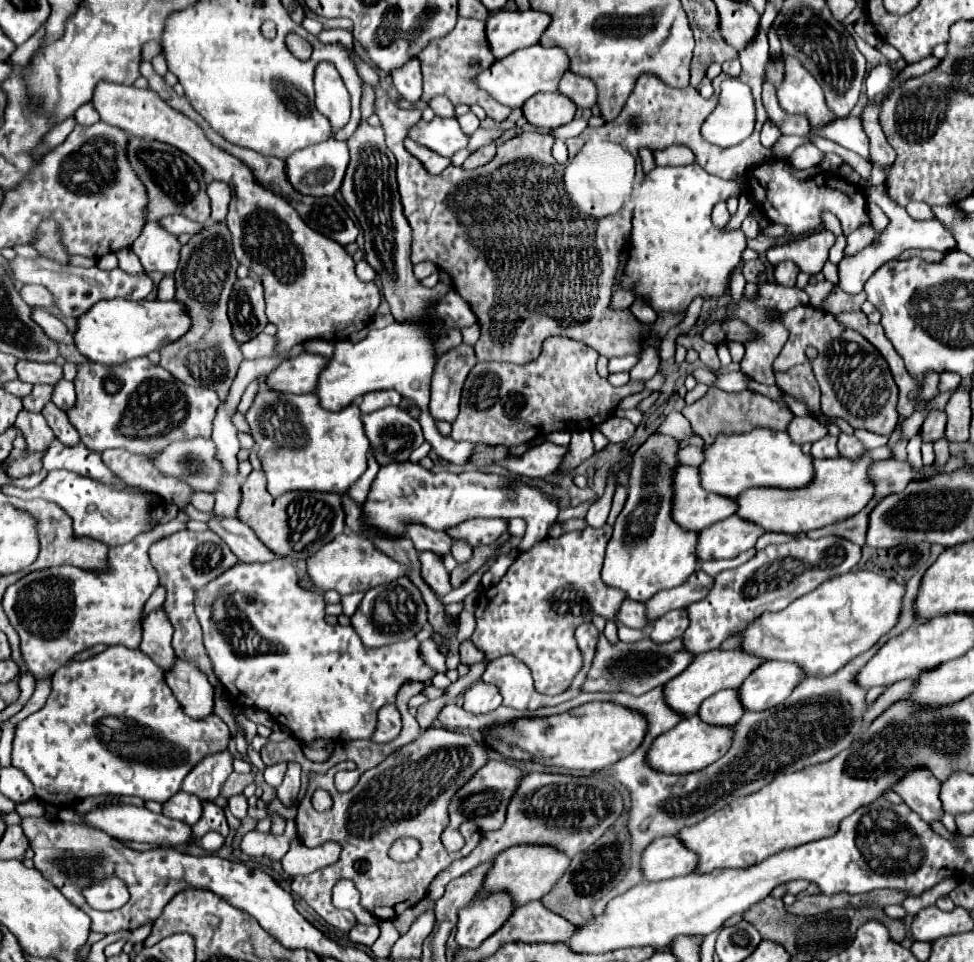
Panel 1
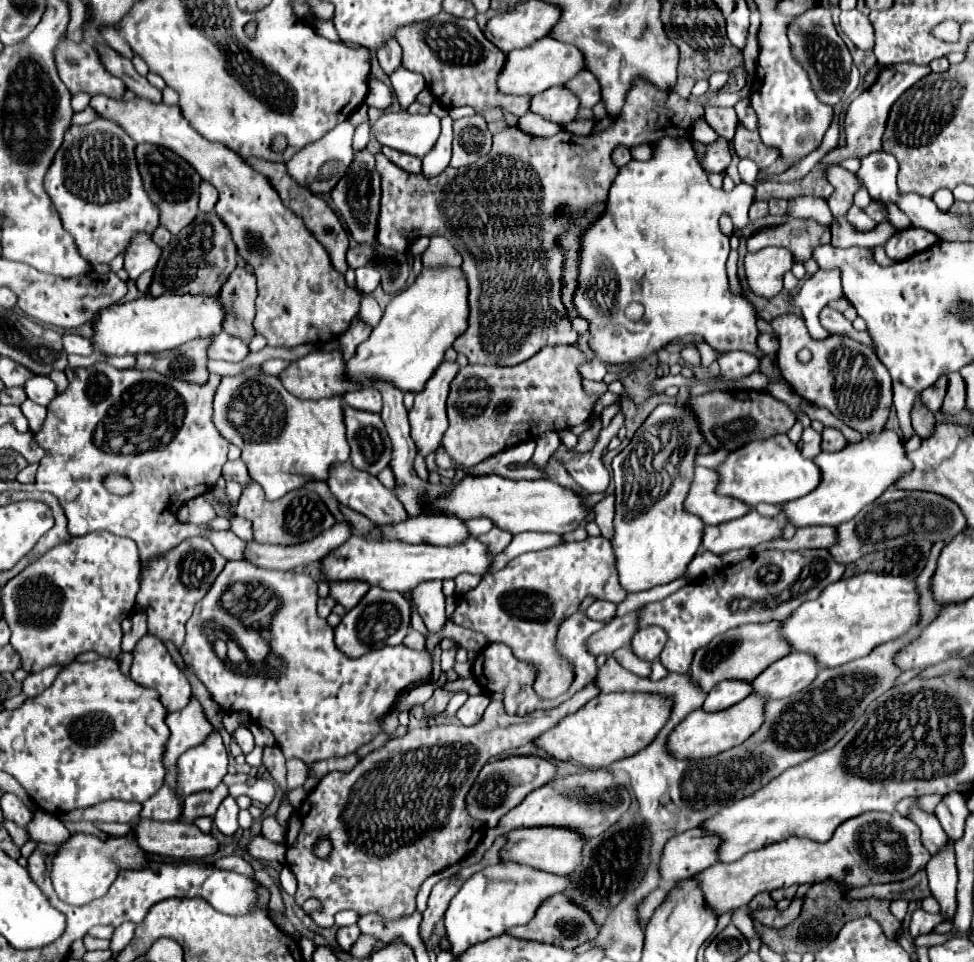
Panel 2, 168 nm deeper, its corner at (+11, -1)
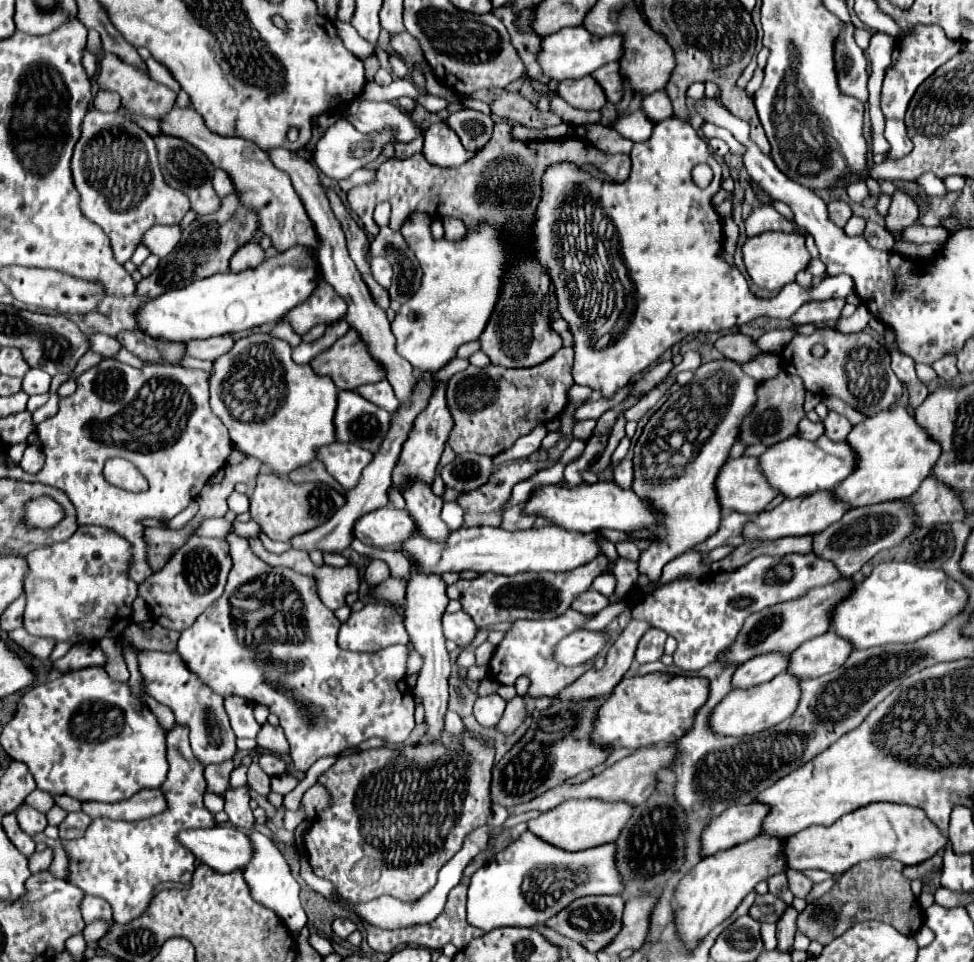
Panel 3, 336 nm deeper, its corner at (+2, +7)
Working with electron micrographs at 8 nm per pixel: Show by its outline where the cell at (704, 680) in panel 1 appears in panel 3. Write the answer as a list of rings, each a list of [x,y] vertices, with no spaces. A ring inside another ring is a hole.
[[[843,578],[841,582],[811,590],[809,594],[805,594],[805,598],[797,598],[793,602],[769,606],[761,612],[751,614],[745,620],[745,624],[739,630],[733,644],[729,648],[725,648],[725,652],[719,654],[719,662],[725,666],[739,666],[755,656],[761,656],[761,654],[783,654],[783,656],[791,654],[803,642],[815,638],[815,636],[821,636],[823,632],[829,630],[829,610],[833,610],[833,606],[851,588],[853,588],[853,582],[849,578]]]

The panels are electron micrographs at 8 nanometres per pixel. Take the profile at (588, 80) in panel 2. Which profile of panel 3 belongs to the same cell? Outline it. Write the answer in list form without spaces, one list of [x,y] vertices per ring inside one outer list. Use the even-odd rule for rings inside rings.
[[[609,62],[609,64],[601,66],[591,76],[603,88],[603,92],[605,92],[605,96],[607,96],[609,102],[617,104],[621,100],[621,94],[623,94],[623,78],[619,74],[619,64],[617,62]]]

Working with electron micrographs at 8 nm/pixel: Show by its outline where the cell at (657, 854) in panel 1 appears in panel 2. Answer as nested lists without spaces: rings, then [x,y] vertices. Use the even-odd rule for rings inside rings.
[[[704,828],[686,830],[664,846],[660,860],[660,874],[666,884],[676,884],[682,878],[690,878],[700,870],[718,862],[720,836],[708,834]]]

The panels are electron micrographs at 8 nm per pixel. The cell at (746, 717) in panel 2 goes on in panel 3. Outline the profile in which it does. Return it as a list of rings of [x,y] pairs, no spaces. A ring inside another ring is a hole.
[[[783,672],[773,680],[749,690],[731,690],[711,712],[709,730],[719,736],[747,736],[771,728],[793,714],[799,698],[799,680]]]

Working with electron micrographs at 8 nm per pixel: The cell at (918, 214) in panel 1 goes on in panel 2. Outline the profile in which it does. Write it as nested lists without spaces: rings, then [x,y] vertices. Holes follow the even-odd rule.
[[[892,202],[888,204],[888,222],[898,226],[898,228],[908,228],[910,226],[910,218],[904,212],[900,212],[898,206],[892,206]]]

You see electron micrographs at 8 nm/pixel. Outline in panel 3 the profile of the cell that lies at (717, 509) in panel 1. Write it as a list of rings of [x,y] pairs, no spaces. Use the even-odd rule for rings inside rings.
[[[747,456],[723,464],[715,480],[715,490],[723,510],[747,516],[765,510],[765,506],[777,496],[777,490],[765,482],[757,458]]]

